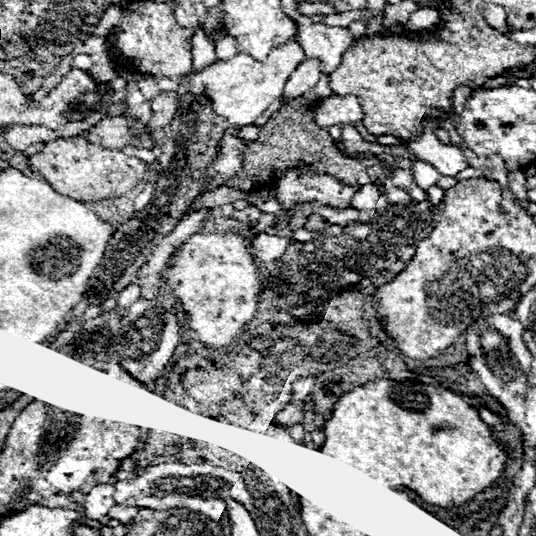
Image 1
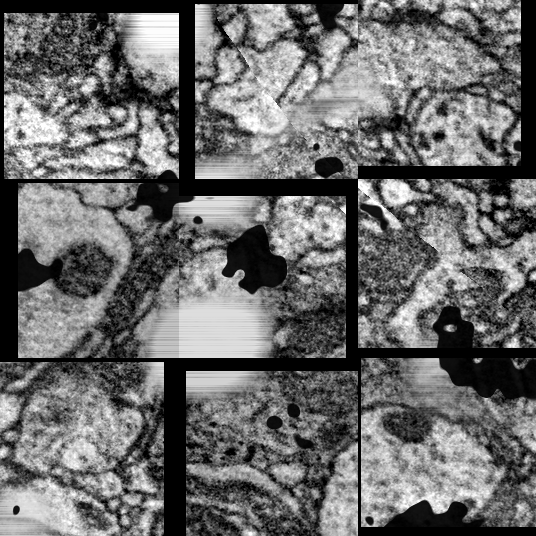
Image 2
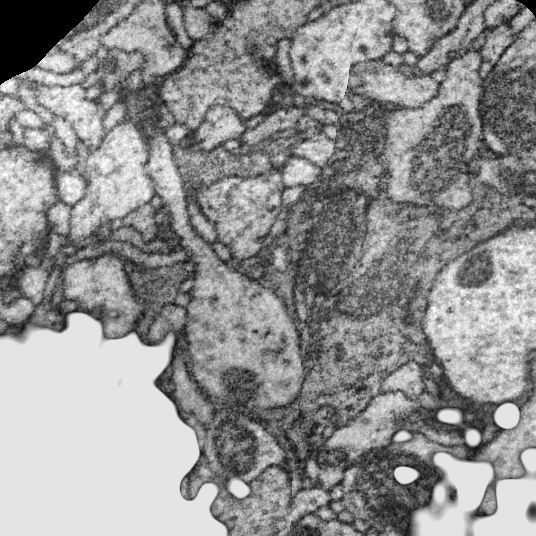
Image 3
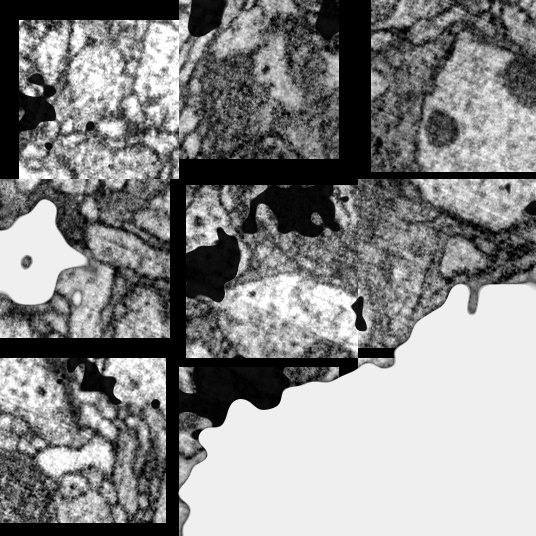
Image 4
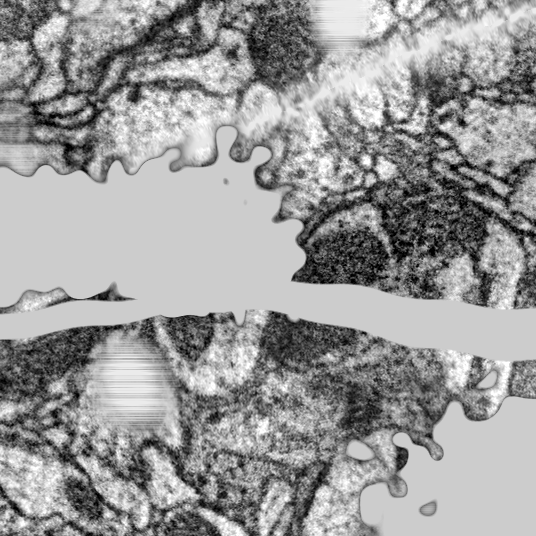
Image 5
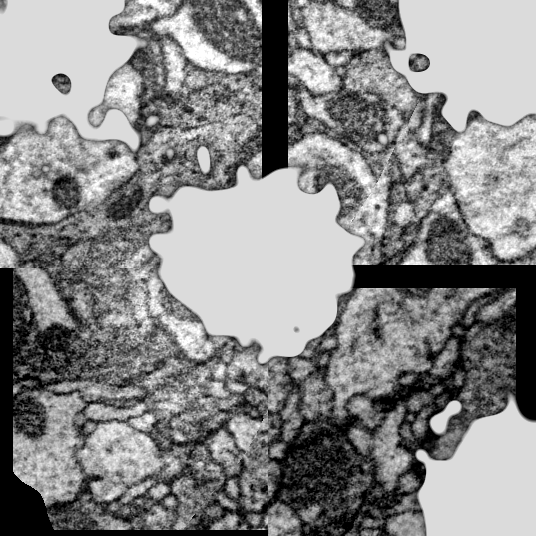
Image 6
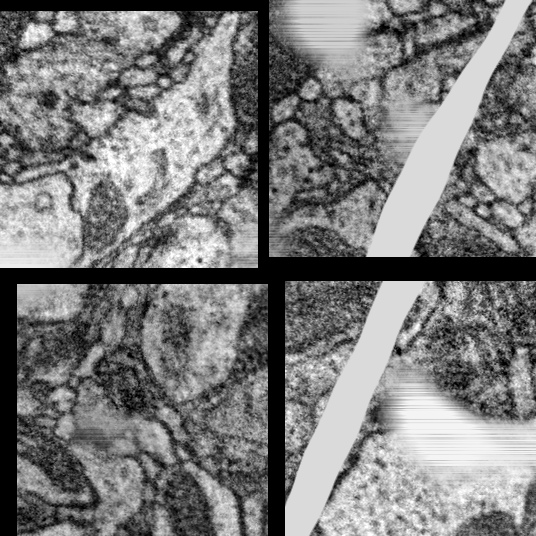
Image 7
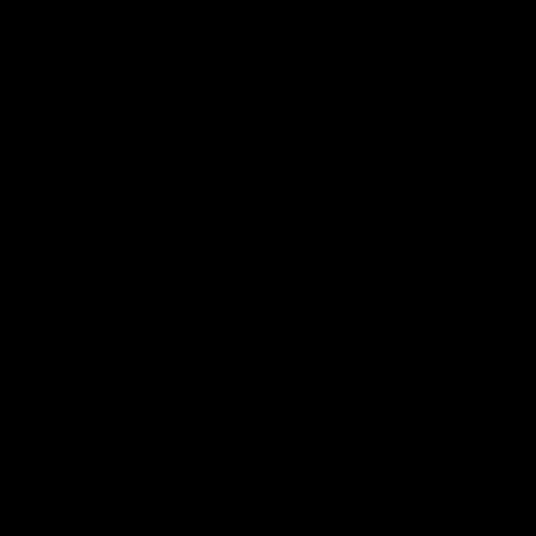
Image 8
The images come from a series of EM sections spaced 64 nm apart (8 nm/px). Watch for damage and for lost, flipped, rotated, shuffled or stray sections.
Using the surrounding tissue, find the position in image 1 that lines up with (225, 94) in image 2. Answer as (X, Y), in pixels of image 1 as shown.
(199, 84)

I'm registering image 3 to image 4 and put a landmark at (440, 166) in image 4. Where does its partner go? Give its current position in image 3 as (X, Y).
(450, 295)

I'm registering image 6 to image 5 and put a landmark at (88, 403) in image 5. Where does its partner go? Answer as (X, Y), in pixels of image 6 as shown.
(399, 83)

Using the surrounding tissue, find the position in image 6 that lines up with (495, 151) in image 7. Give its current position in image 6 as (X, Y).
(136, 465)

